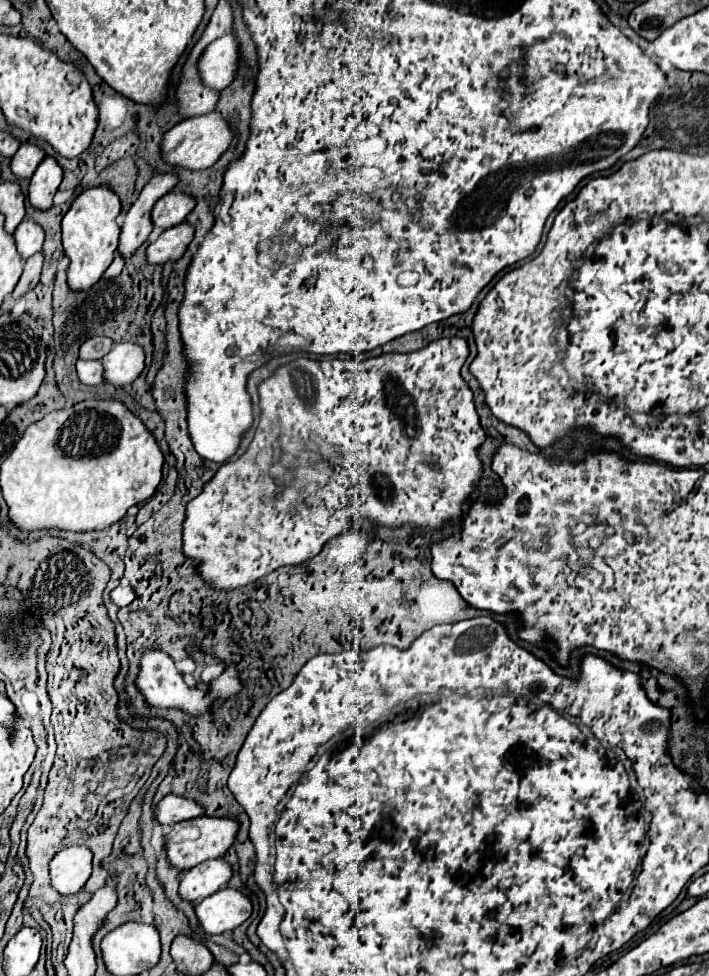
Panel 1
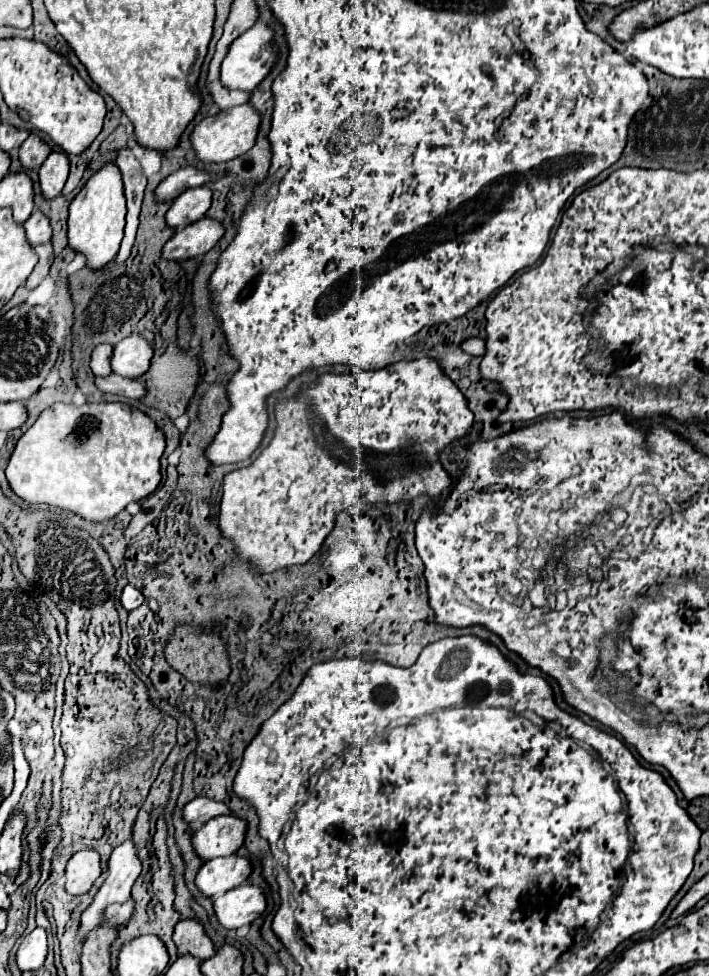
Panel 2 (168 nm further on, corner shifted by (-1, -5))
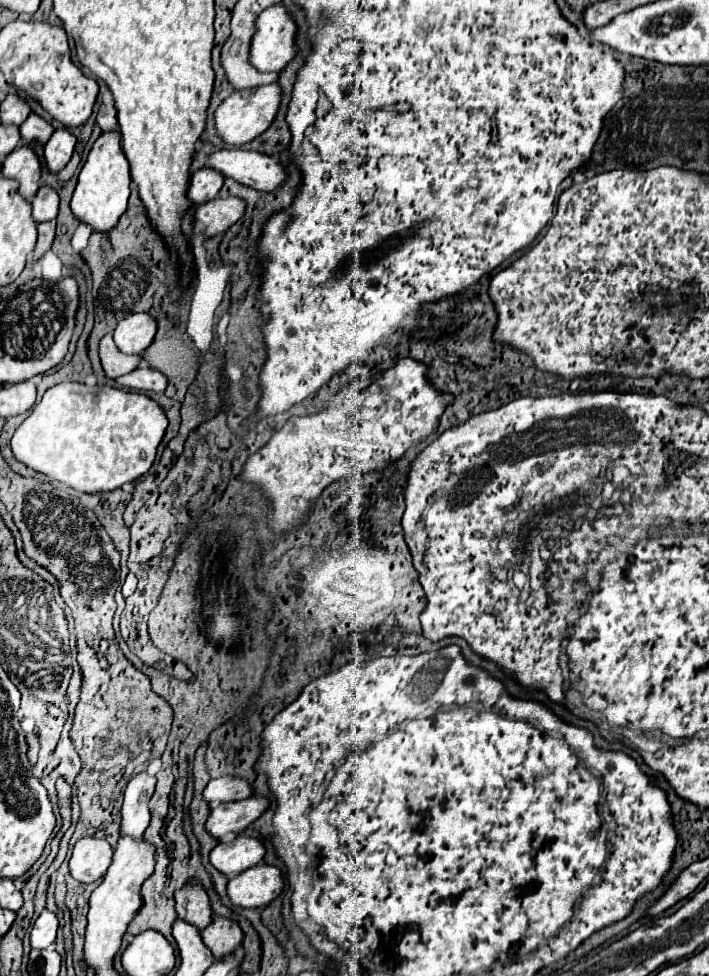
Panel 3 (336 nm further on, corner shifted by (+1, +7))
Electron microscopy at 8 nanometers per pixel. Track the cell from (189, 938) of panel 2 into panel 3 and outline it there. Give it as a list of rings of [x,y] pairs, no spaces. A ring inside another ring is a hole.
[[[188,882],[180,890],[174,892],[176,898],[176,912],[180,920],[186,920],[200,930],[212,922],[212,908],[210,898],[200,882]]]

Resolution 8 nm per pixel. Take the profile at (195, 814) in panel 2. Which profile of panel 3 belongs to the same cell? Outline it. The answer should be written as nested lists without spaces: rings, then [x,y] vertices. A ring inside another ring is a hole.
[[[222,776],[208,782],[204,790],[204,800],[210,804],[210,808],[216,808],[222,802],[244,800],[250,798],[252,794],[254,790],[250,790],[250,782],[236,776]]]

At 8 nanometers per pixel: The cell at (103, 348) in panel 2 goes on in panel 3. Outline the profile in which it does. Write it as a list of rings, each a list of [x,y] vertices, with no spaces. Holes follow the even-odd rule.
[[[106,334],[100,342],[100,360],[102,360],[102,368],[104,368],[106,376],[118,378],[122,374],[128,374],[130,370],[136,370],[142,356],[140,354],[134,354],[134,356],[122,354],[114,344],[112,334]]]

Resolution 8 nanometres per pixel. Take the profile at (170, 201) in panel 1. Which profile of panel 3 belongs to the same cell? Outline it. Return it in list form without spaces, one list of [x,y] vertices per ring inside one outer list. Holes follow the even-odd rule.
[[[202,168],[192,174],[190,178],[190,188],[188,188],[188,198],[194,202],[194,206],[200,206],[208,200],[214,200],[216,194],[220,192],[224,184],[224,176],[218,170]]]

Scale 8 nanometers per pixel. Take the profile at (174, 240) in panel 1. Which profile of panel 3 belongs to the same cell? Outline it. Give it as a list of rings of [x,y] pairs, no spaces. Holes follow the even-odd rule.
[[[236,196],[214,198],[206,204],[200,204],[194,214],[194,234],[216,236],[226,232],[238,218],[242,218],[246,204]]]

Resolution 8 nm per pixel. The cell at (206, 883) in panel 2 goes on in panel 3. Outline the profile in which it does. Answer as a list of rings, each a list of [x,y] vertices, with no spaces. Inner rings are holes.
[[[236,836],[232,840],[222,840],[210,854],[210,862],[228,878],[238,876],[250,866],[262,862],[266,848],[256,838]]]

